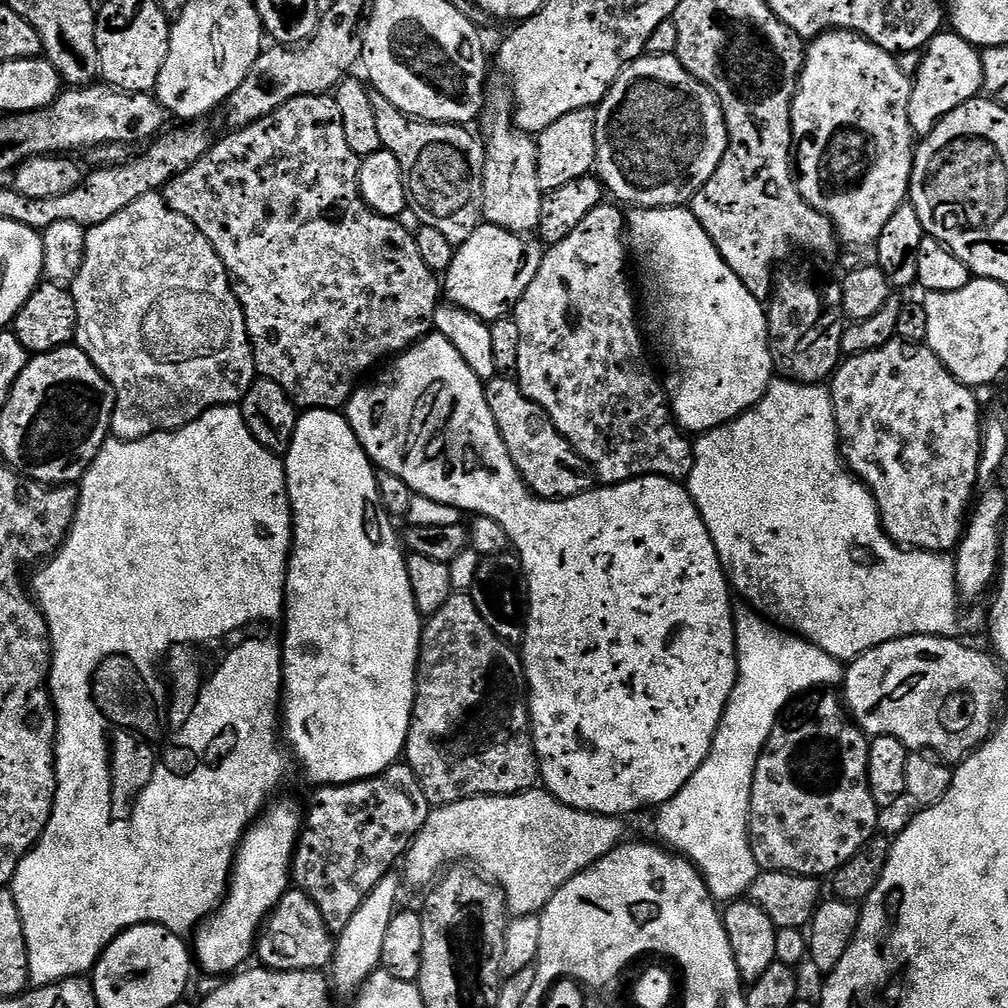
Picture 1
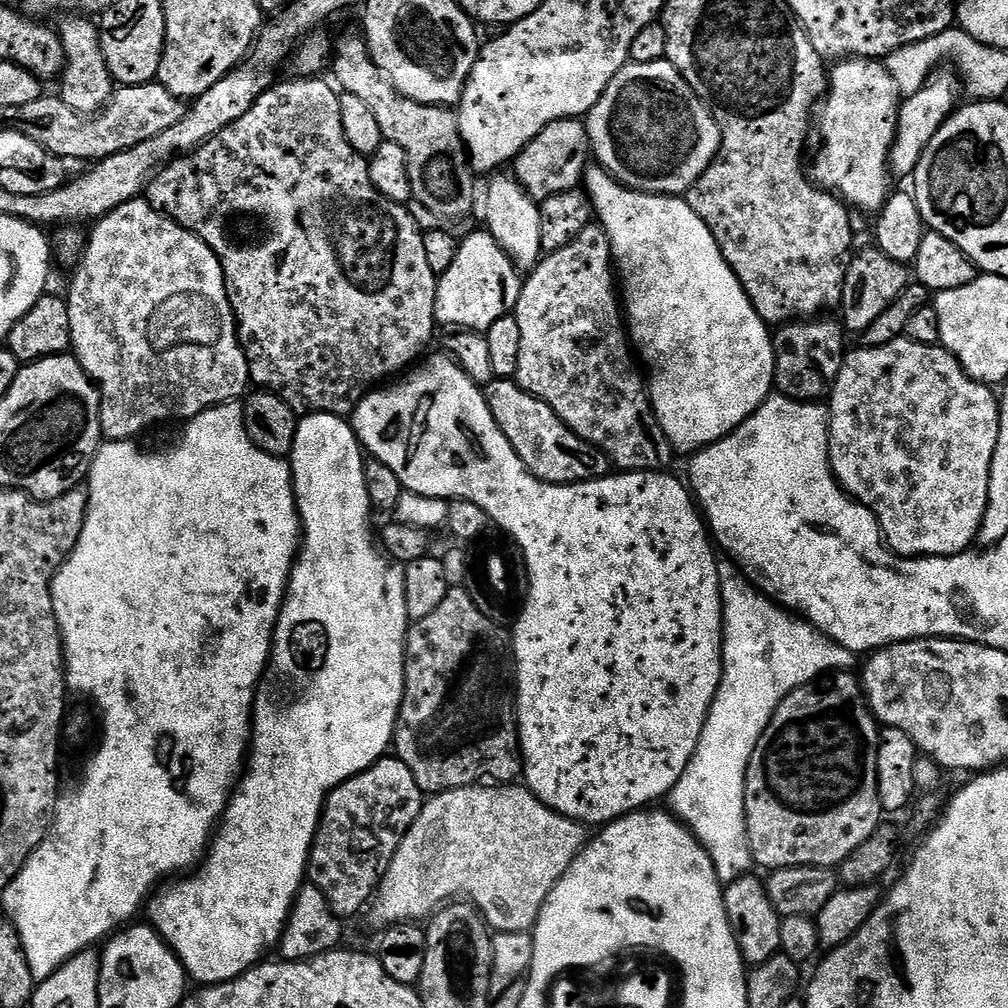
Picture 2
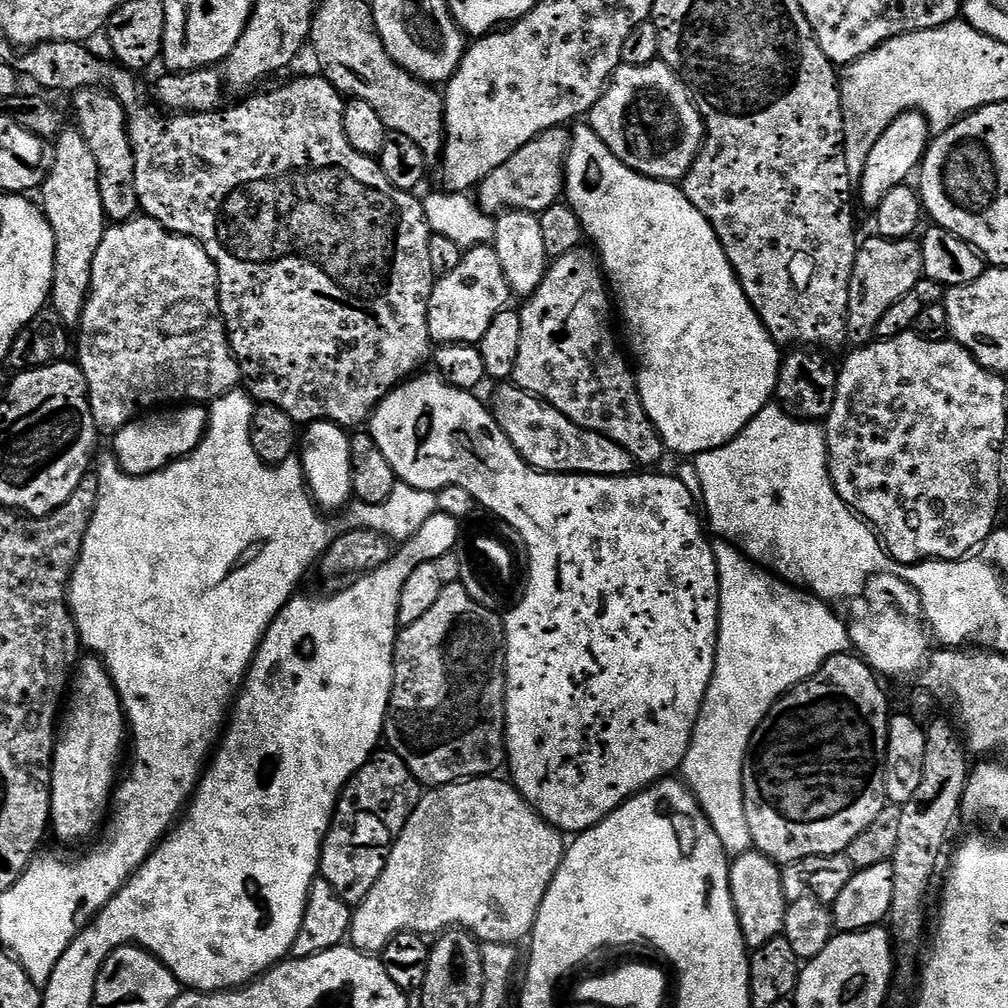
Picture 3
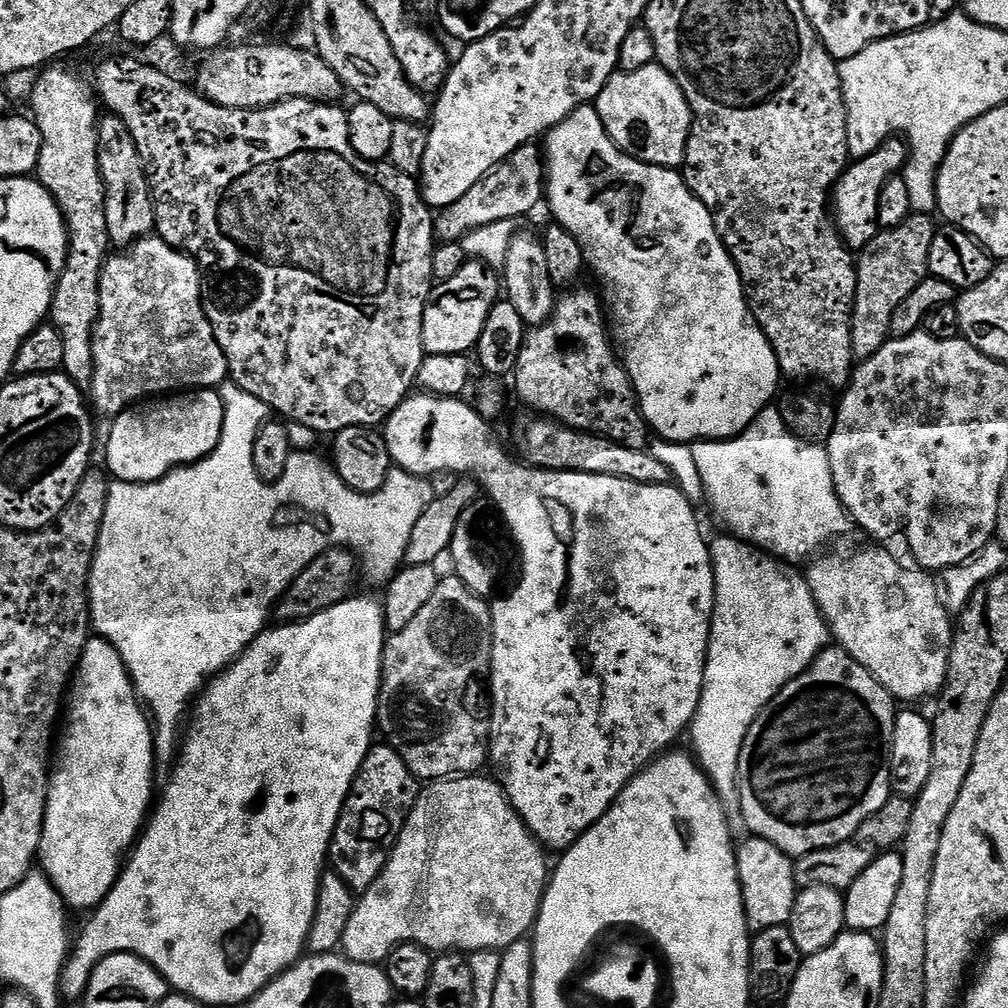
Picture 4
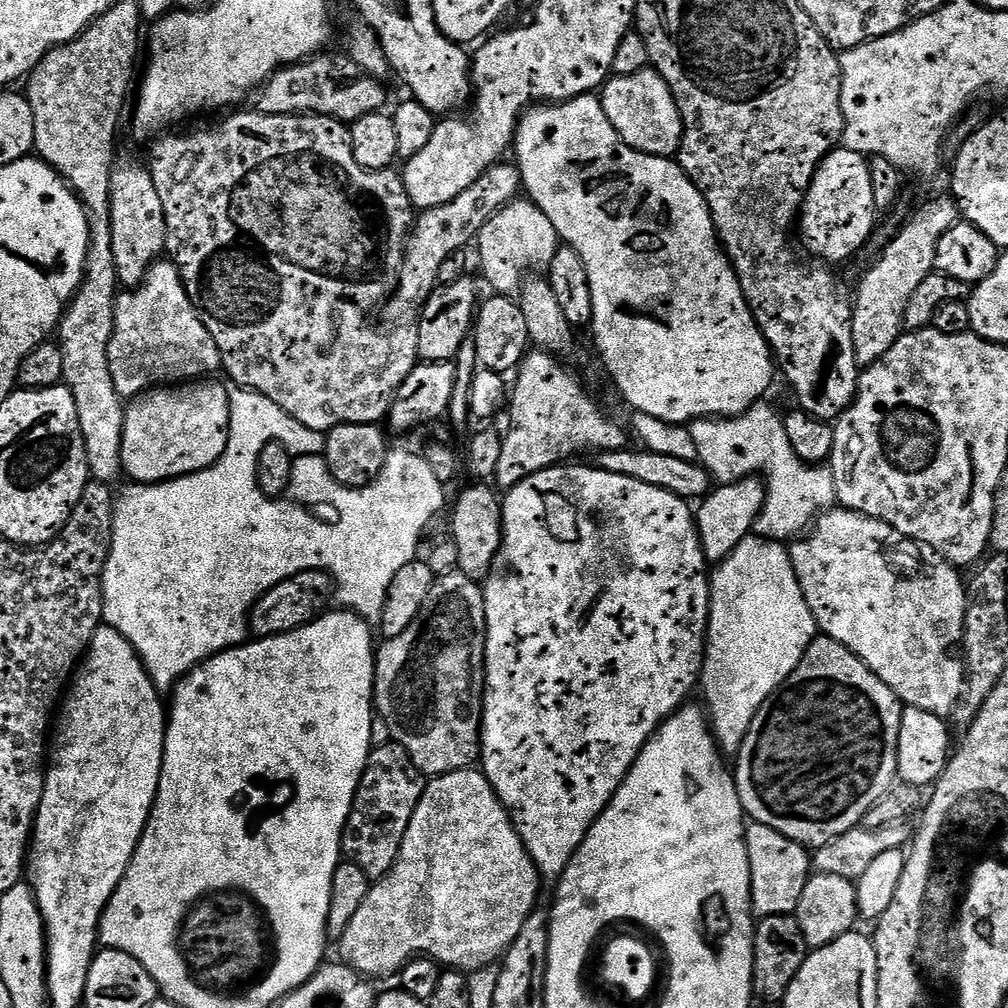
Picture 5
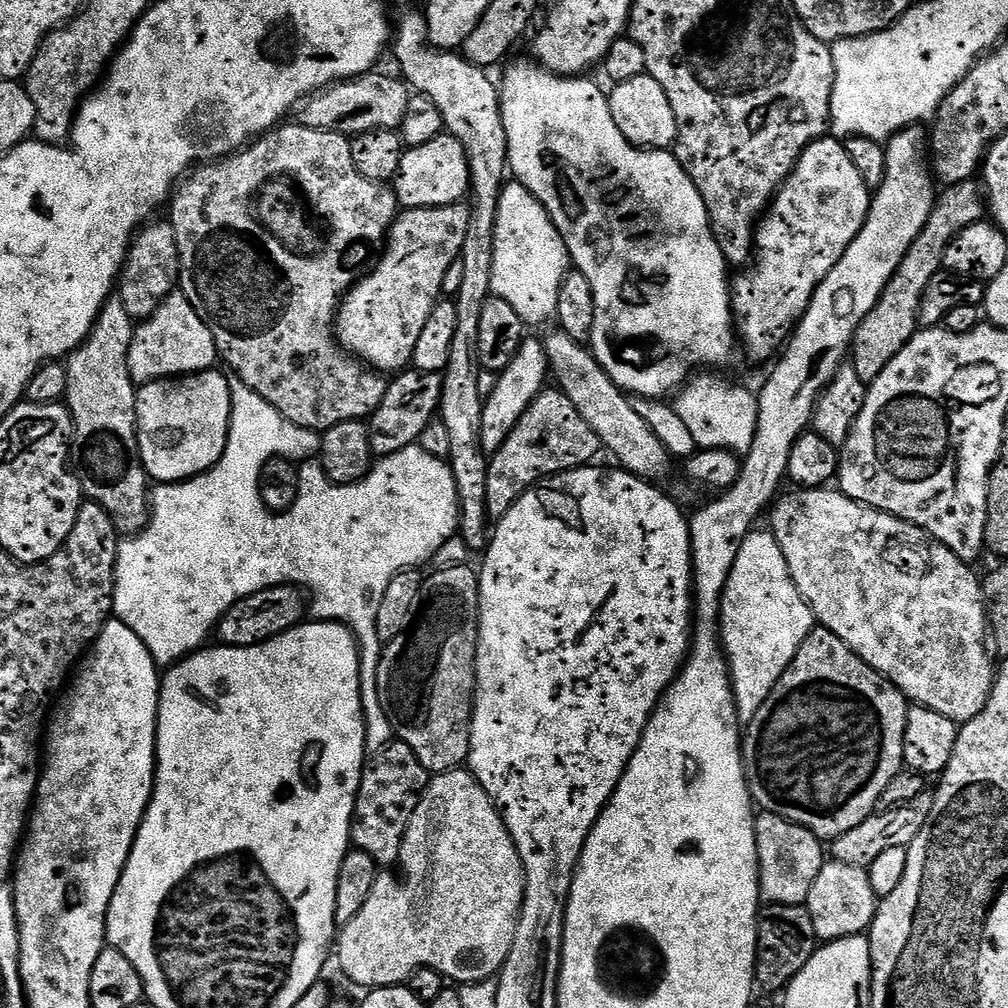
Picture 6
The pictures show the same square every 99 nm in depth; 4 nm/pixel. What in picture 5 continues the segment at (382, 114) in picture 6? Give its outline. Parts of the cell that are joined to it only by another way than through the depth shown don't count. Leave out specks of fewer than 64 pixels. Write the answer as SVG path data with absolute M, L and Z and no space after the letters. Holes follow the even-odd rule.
M317 54L299 64L279 68L259 89L255 111L267 116L325 116L349 126L358 118L366 118L366 114L385 111L388 92L377 77L367 76L357 64L347 59L331 60L324 55Z

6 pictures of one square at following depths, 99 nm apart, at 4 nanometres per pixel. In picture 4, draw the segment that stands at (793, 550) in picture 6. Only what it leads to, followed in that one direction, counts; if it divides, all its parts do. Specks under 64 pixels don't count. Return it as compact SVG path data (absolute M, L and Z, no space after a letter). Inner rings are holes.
M872 547L876 548L864 548L848 557L817 555L806 568L806 579L814 594L814 602L820 607L835 643L862 662L862 666L874 674L876 681L893 698L903 702L920 700L923 696L935 697L948 683L948 659L954 631L954 620L942 595L941 585L937 577L936 580L932 577L935 575L931 571L911 572L884 549L887 547Z

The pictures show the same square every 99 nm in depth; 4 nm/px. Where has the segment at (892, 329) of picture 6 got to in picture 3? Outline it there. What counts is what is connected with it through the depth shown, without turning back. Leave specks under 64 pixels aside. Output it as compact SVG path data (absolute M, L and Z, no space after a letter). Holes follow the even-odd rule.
M875 234L869 236L869 240L865 244L863 241L856 249L848 291L848 340L856 346L873 343L882 314L886 314L902 294L910 294L924 276L919 239L887 240Z

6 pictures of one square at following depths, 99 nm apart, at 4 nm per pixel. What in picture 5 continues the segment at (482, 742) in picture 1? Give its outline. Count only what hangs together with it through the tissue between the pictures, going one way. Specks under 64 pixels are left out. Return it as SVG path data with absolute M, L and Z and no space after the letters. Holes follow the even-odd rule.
M453 570L444 576L438 576L430 586L430 594L426 594L426 602L422 602L422 610L418 610L418 618L406 626L398 638L384 640L375 653L376 658L376 687L374 689L374 708L379 719L384 721L391 743L401 746L412 756L414 766L425 777L435 778L457 772L463 768L471 768L480 758L480 725L484 715L482 697L484 695L484 643L486 642L486 606L484 605L484 590L477 581L471 580L465 572Z

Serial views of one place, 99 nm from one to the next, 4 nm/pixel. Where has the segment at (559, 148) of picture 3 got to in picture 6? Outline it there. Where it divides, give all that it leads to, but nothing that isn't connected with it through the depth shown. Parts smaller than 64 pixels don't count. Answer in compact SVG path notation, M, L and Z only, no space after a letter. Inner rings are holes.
M464 202L441 208L409 208L401 211L388 231L382 255L375 261L376 269L369 276L361 275L344 293L334 325L334 335L340 347L381 374L396 374L407 369L412 362L414 346L418 346L418 337L426 326L426 318L430 318L430 310L434 310L436 301L441 299L442 278L446 278L450 262L460 258L469 222L470 208Z

